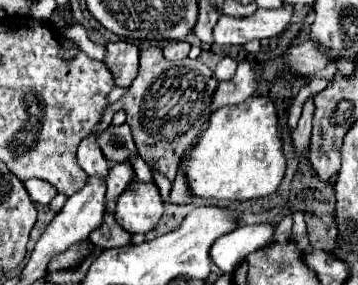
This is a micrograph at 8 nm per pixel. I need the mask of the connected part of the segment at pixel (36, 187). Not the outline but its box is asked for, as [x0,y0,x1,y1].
[24,179,58,205]

